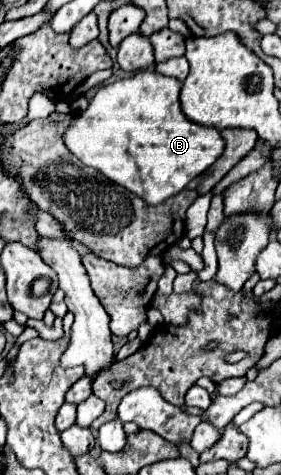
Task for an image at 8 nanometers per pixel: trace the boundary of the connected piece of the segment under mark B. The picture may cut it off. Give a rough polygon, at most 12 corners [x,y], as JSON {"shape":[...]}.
{"shape":[[157,71],[103,85],[65,145],[161,205],[225,149]]}

